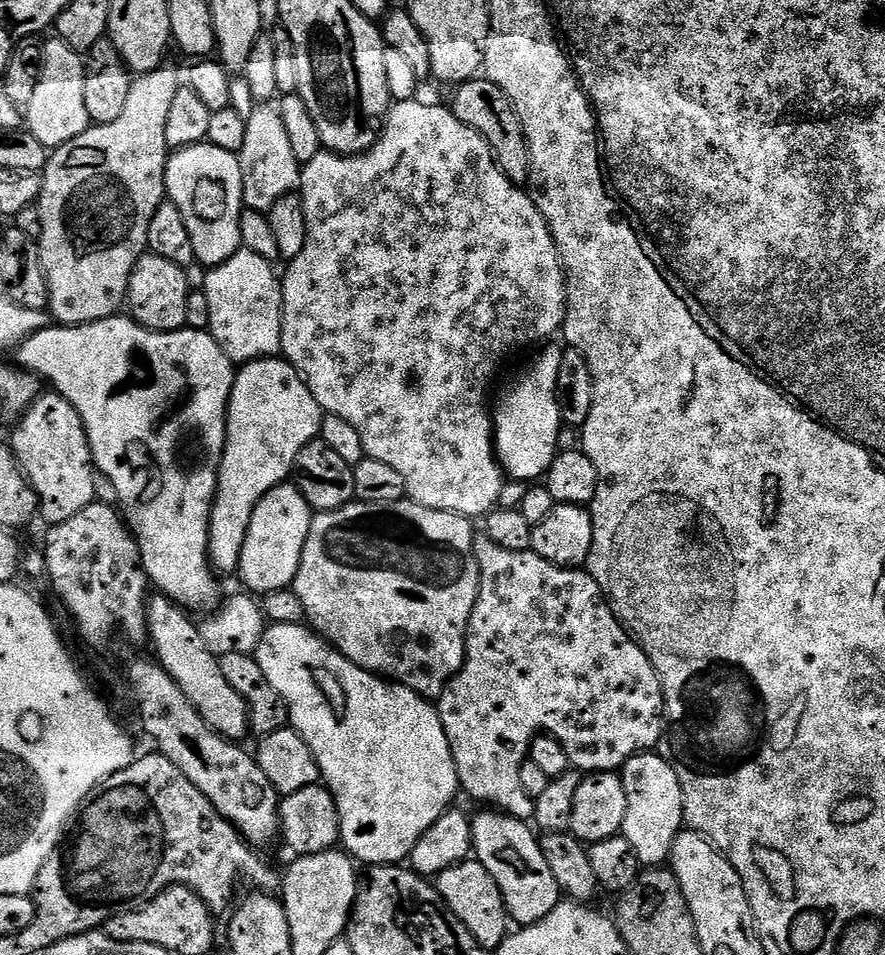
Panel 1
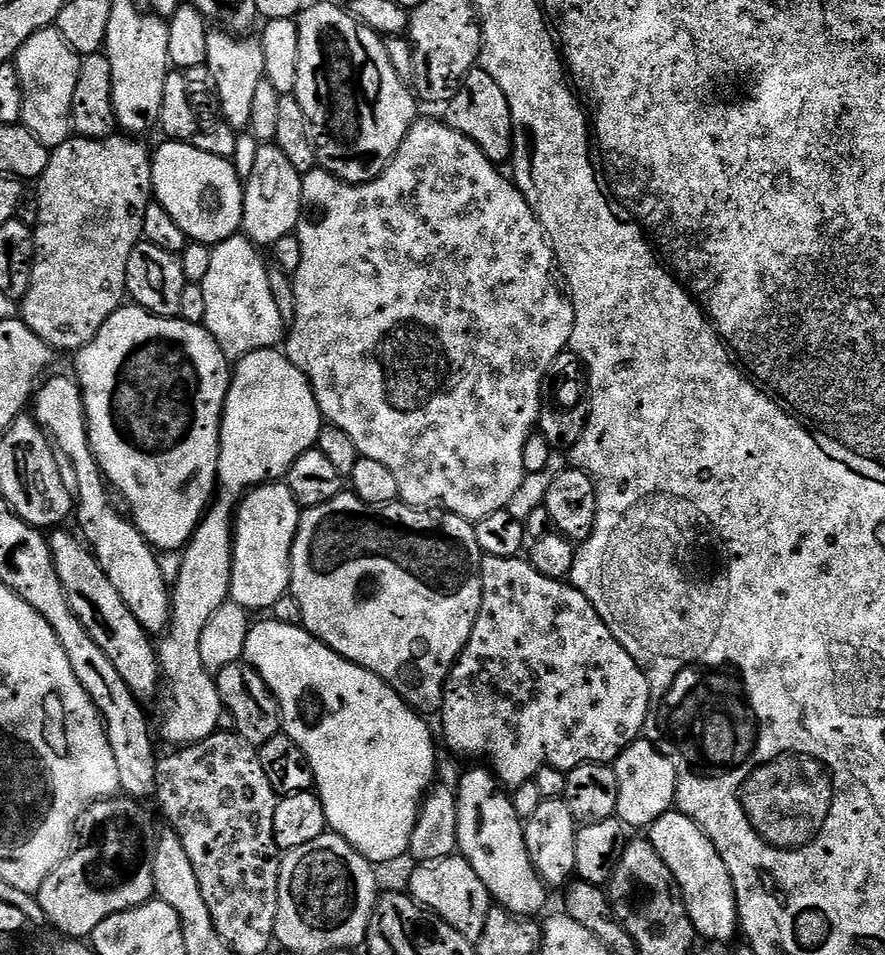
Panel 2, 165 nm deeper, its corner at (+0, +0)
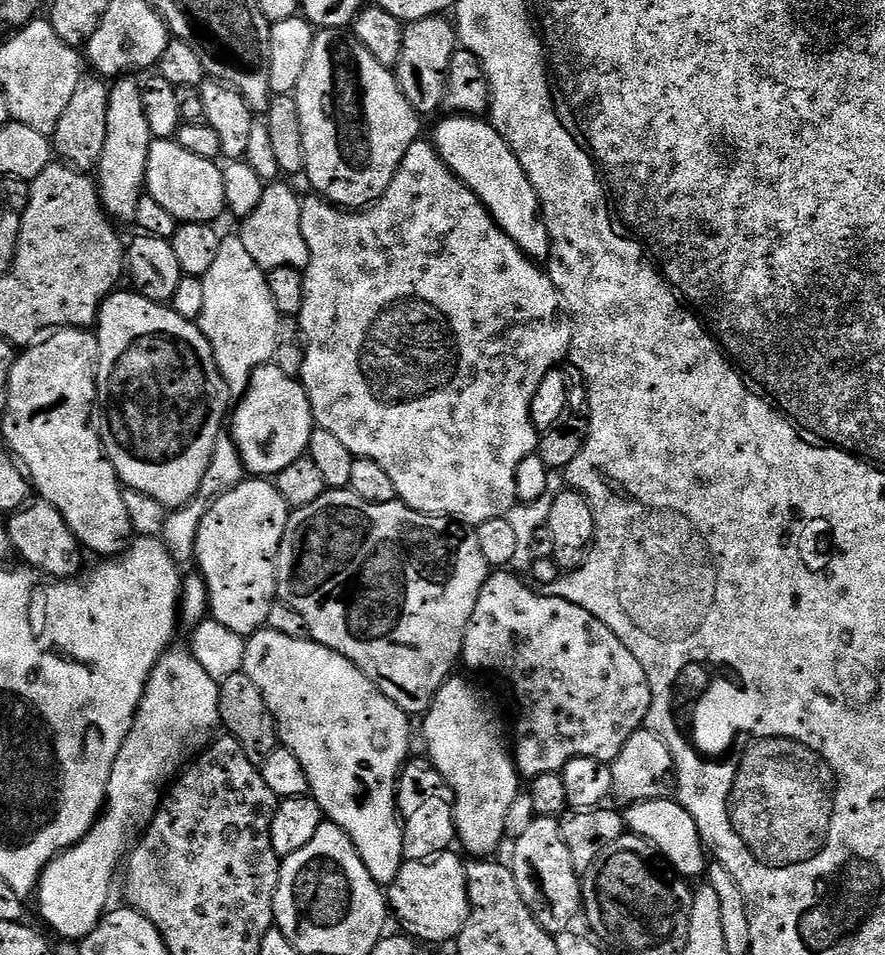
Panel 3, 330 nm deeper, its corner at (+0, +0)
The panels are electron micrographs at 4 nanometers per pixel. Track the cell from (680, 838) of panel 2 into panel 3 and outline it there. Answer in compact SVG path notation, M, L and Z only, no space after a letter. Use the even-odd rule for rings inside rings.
M661 798L630 804L623 809L622 815L625 829L631 835L649 840L660 851L660 855L664 857L668 867L677 877L703 877L705 875L710 863L709 857L706 855L706 845L700 839L700 831L694 818L690 818L690 814L682 807L679 799Z

